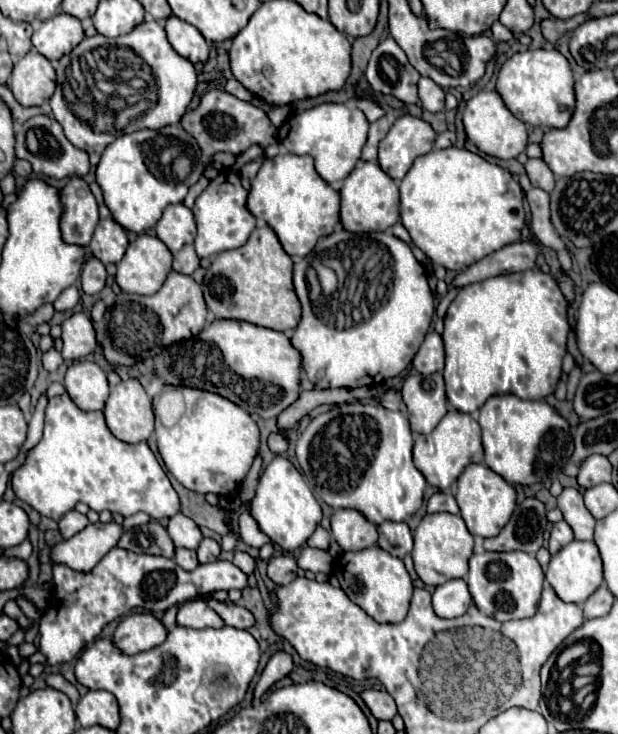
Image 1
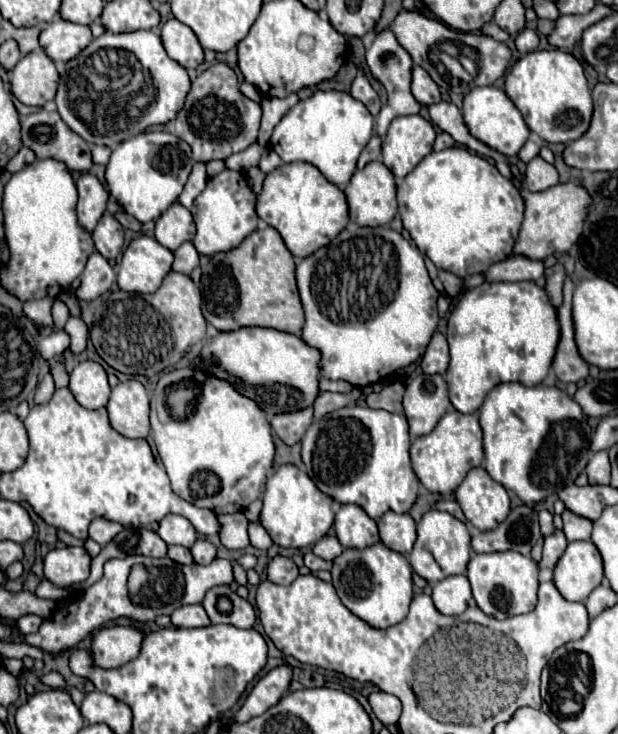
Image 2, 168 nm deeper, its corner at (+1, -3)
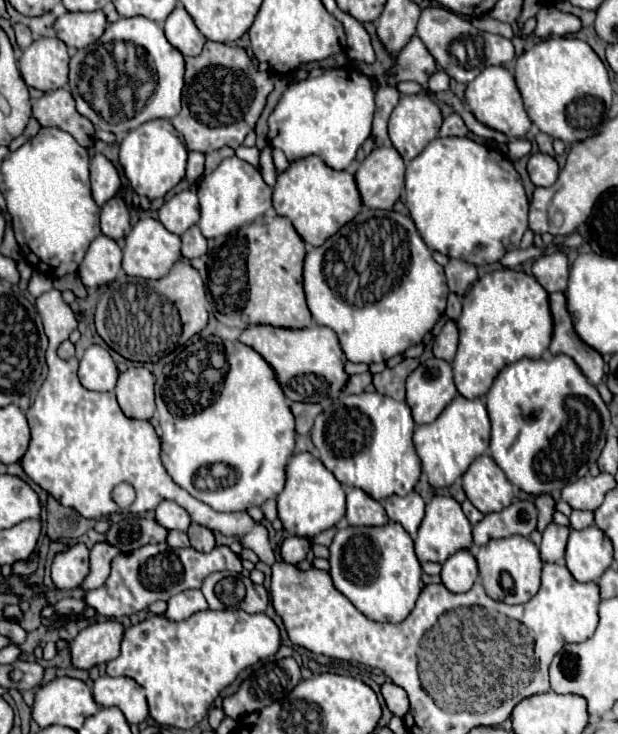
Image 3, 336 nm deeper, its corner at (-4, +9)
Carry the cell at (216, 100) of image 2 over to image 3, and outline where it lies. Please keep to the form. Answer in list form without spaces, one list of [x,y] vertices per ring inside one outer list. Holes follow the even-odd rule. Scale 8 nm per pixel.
[[[206,42],[202,54],[184,58],[184,90],[182,110],[172,118],[174,128],[184,136],[190,150],[208,154],[222,146],[242,146],[246,134],[256,126],[258,116],[264,110],[266,96],[274,90],[274,76],[270,72],[258,72],[252,58],[244,48]]]

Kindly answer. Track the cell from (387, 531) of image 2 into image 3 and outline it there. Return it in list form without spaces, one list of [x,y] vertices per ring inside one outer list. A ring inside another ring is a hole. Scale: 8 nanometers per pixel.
[[[410,492],[408,496],[388,496],[382,500],[386,514],[392,522],[404,526],[404,530],[414,538],[418,526],[424,518],[424,500],[418,492]]]

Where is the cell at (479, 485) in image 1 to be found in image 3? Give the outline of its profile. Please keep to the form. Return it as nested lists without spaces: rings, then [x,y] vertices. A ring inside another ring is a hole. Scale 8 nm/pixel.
[[[488,454],[478,456],[464,472],[464,492],[482,514],[500,512],[514,498],[512,484]]]

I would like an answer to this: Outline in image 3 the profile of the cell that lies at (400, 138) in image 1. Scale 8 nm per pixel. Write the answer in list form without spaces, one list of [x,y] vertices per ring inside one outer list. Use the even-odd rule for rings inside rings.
[[[402,94],[390,116],[388,134],[404,162],[410,162],[438,136],[440,124],[442,114],[434,100],[426,94]]]

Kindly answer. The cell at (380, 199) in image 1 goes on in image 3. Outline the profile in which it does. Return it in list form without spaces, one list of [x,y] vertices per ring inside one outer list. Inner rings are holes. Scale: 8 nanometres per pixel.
[[[378,146],[356,172],[356,184],[364,206],[392,210],[404,186],[404,162],[396,148]]]

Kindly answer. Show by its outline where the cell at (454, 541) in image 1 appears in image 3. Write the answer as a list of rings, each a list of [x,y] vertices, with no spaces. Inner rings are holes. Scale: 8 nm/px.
[[[434,496],[426,504],[426,516],[418,528],[418,536],[414,540],[416,556],[420,562],[444,562],[458,550],[470,548],[472,544],[472,526],[464,516],[460,504],[452,496]]]

